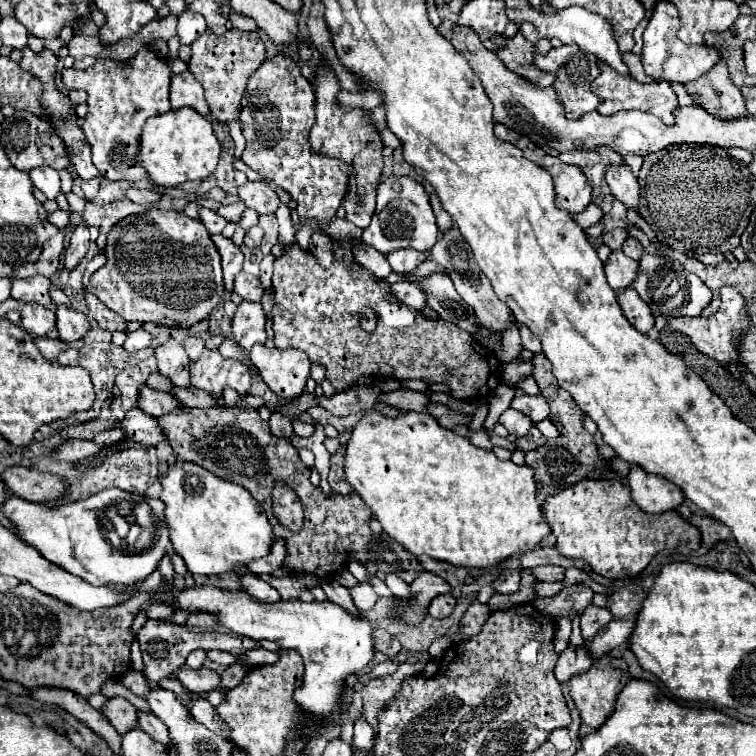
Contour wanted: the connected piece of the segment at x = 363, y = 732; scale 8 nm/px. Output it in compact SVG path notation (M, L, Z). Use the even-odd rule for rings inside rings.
M358 716L354 720L354 748L370 750L372 748L372 738L374 738L374 732L372 732L370 724L366 722L364 716Z

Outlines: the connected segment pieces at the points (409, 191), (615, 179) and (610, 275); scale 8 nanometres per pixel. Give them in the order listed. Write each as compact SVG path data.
M388 176L378 184L378 202L372 222L362 232L362 244L376 248L386 254L398 248L414 248L418 252L428 252L438 240L438 226L434 220L434 212L428 202L426 188L410 176Z
M622 160L622 164L608 166L606 182L608 182L612 194L620 202L624 202L624 206L628 206L628 208L636 208L638 206L640 184L638 184L636 174L632 172L632 168L630 168L630 164L626 160Z
M622 250L610 252L608 262L604 264L604 272L606 272L608 284L612 286L612 290L618 292L618 290L628 288L636 278L636 268L638 268L638 262L624 256Z

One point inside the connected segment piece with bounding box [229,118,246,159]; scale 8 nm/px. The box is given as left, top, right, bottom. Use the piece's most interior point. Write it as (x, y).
(236, 133)

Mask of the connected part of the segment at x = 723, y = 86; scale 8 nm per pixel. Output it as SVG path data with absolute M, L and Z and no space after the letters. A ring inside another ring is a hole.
M722 60L708 74L684 86L688 94L692 94L708 114L720 120L736 120L738 116L748 116L744 98L740 90L732 84L728 68Z

